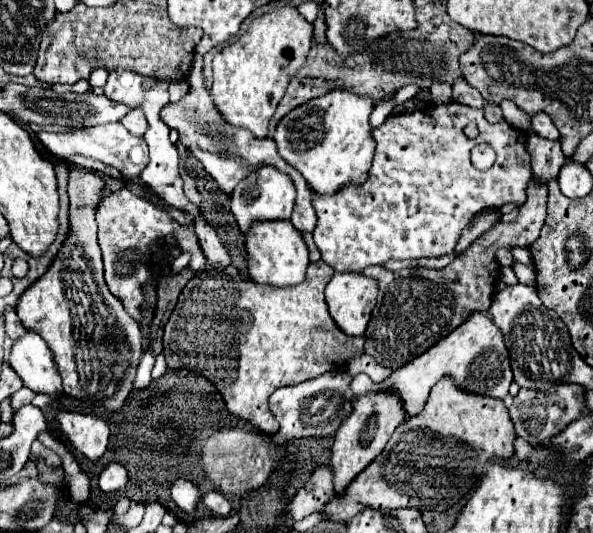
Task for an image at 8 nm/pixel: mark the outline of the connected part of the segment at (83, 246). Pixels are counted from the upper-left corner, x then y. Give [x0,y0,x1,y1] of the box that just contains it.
[17,168,143,410]

